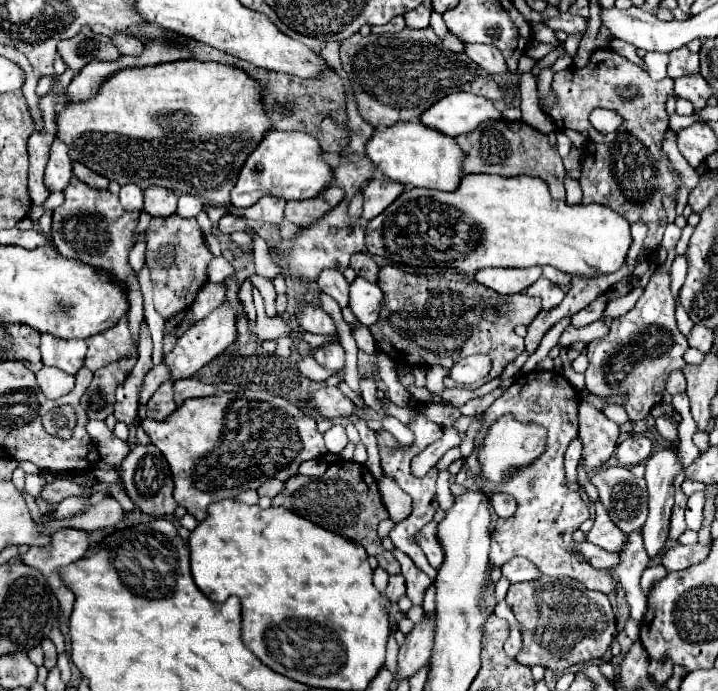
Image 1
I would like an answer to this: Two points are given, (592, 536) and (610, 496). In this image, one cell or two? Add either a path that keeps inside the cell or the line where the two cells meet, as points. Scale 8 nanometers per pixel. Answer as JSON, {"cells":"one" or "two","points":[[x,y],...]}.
{"cells":"two","points":[[600,500],[604,504],[604,507],[607,509],[610,519],[612,519],[612,521],[624,533],[629,534]]}

